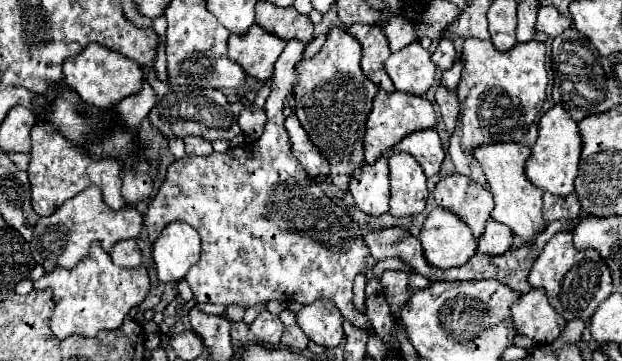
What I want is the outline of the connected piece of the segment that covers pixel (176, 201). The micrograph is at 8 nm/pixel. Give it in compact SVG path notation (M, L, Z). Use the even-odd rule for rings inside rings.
M290 40L280 54L276 62L276 70L272 76L272 92L264 104L264 112L268 116L264 134L248 144L248 148L228 148L224 154L210 154L206 158L202 156L184 156L182 160L176 160L168 172L166 180L162 182L158 194L148 204L144 226L148 230L150 242L154 242L162 228L168 222L182 220L188 222L192 228L198 230L202 240L202 258L200 262L190 268L190 272L184 276L184 280L190 284L196 302L210 302L210 304L240 304L244 308L250 308L258 302L300 302L310 304L320 298L332 300L342 316L358 326L368 330L370 318L364 316L354 308L352 302L352 284L358 272L364 272L366 256L370 254L366 248L366 242L362 240L362 230L356 226L356 222L346 214L344 208L336 206L320 188L316 180L312 180L294 160L290 152L288 134L284 128L284 100L292 92L296 82L296 64L302 58L304 44L298 40Z

